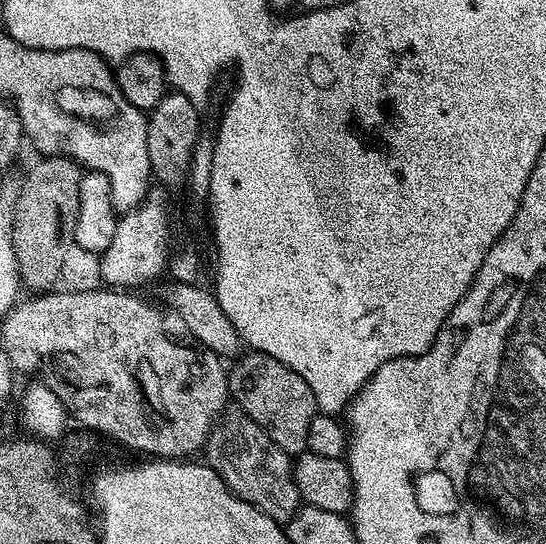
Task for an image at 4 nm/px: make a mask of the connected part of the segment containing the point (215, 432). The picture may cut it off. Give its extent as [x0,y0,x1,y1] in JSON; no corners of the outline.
[205,411,300,523]

